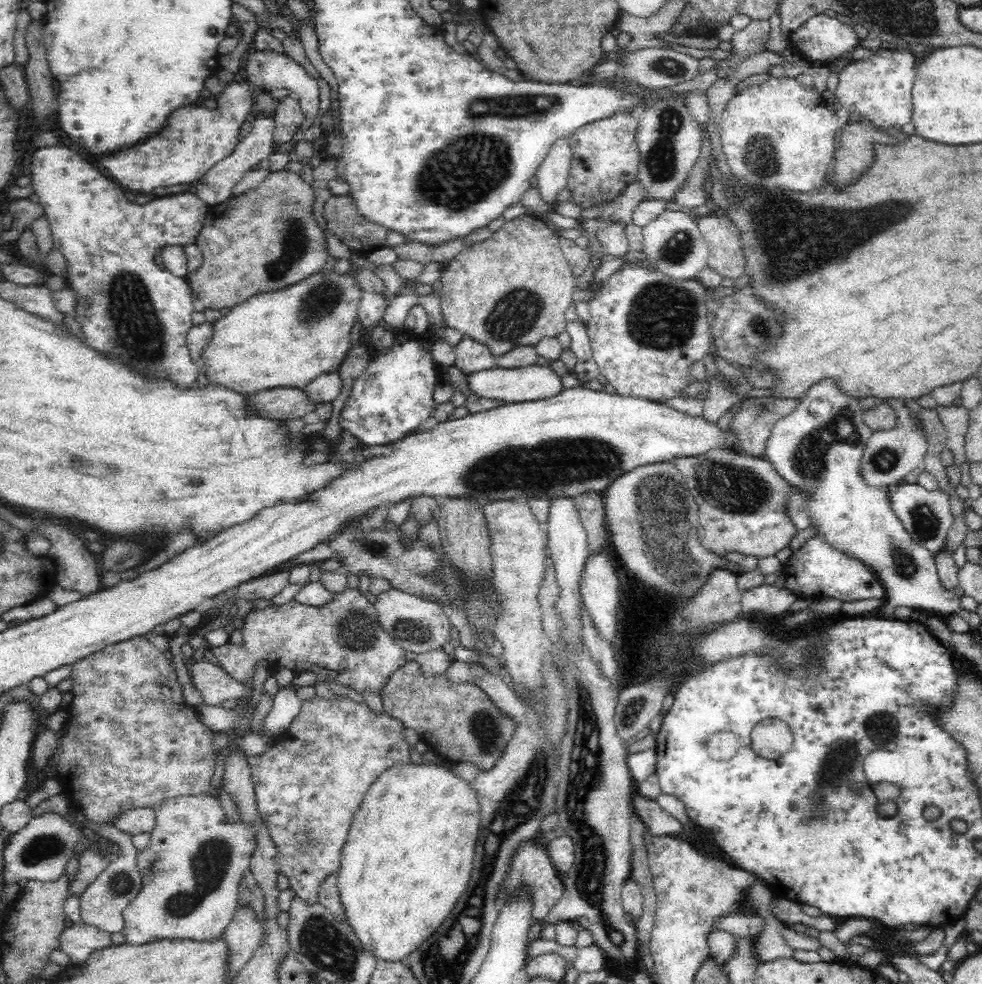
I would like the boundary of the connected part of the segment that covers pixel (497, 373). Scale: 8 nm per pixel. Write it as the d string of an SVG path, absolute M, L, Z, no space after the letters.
M534 363L515 369L502 369L494 366L488 370L479 370L468 375L467 382L474 391L472 394L489 399L502 399L506 404L542 400L556 396L556 394L560 394L561 390L565 389L562 386L561 377L556 374L555 370Z

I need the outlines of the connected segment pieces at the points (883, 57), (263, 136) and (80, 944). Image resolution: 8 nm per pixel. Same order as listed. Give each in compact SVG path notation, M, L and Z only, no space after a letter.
M889 45L884 50L878 49L876 54L872 54L866 60L858 60L858 62L851 62L846 68L842 68L839 72L839 84L835 92L836 103L841 104L844 108L843 116L848 113L854 114L854 111L860 114L860 118L866 124L872 124L876 128L894 131L901 129L904 124L911 122L913 113L913 100L911 90L913 89L914 80L917 74L918 62L914 62L913 52L896 52L892 50Z
M255 115L252 117L252 130L236 144L230 156L217 162L207 173L193 183L192 192L198 195L209 206L219 205L231 197L232 189L244 178L253 165L260 163L273 152L273 132L275 120L273 116Z
M79 923L64 928L60 934L59 949L70 958L71 965L82 964L93 952L112 945L110 933L103 932L94 926Z

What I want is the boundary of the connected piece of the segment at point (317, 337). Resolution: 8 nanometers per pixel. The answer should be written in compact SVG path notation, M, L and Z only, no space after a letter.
M331 270L327 274L322 271L312 274L282 291L252 296L213 322L211 338L201 350L201 370L209 384L225 386L242 395L278 387L302 389L316 376L339 370L351 348L350 330L358 321L361 294L351 272L339 275Z

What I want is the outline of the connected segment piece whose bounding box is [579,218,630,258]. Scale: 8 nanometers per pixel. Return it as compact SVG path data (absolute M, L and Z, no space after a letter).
M581 218L579 222L584 232L596 235L596 239L602 243L605 254L612 254L620 258L630 251L624 224L606 223L600 218L592 220Z

